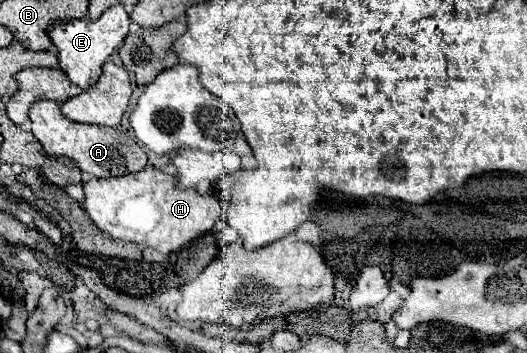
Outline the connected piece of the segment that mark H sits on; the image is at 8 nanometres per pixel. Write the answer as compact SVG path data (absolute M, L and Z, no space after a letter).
M145 167L139 173L89 179L85 187L85 211L93 223L113 239L151 247L159 253L173 253L199 235L211 231L225 215L215 195L201 195L195 189L175 187L177 177Z

